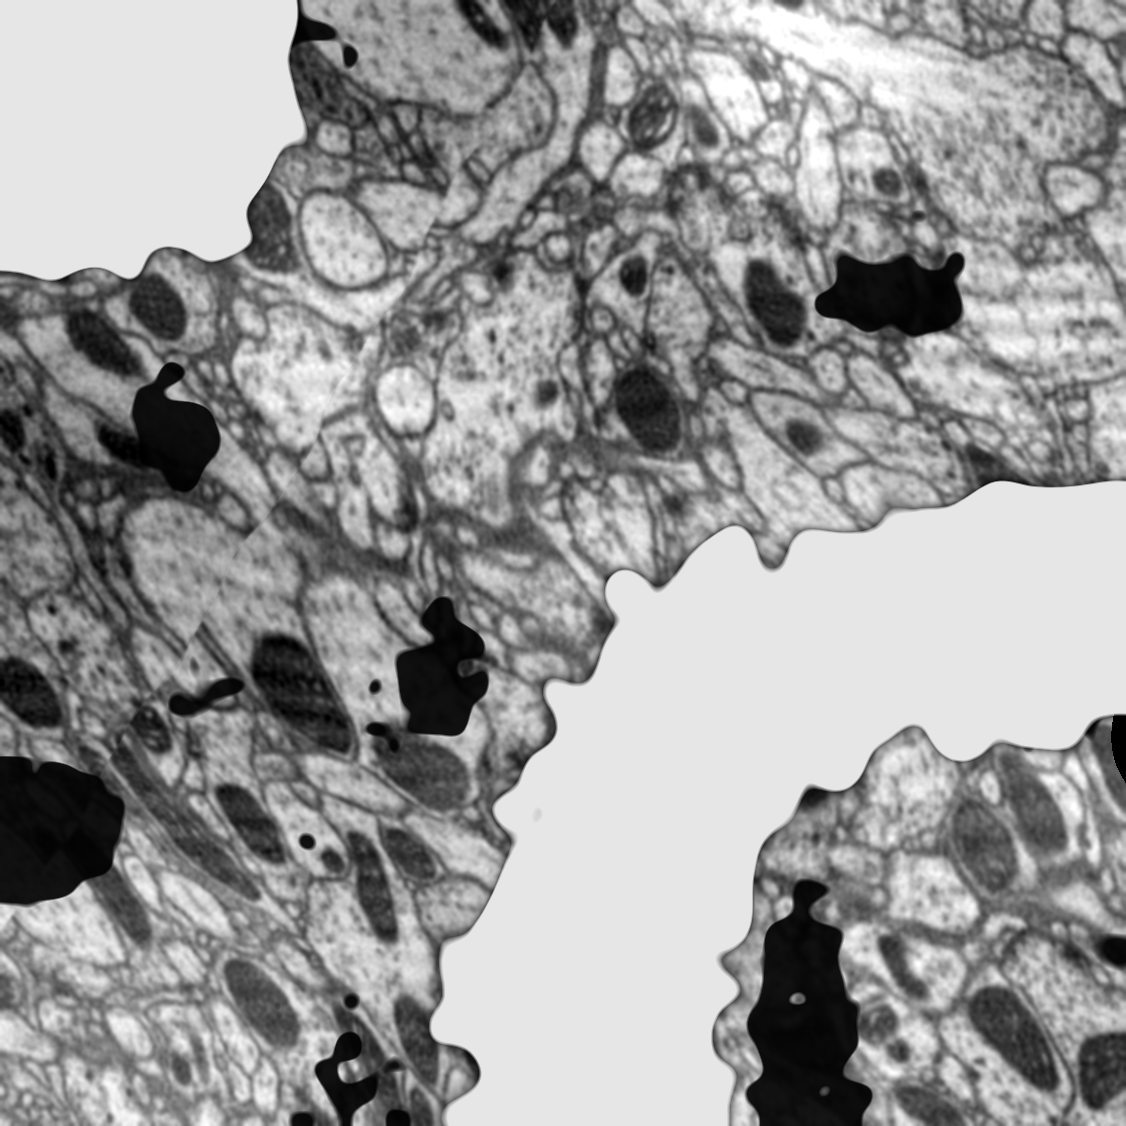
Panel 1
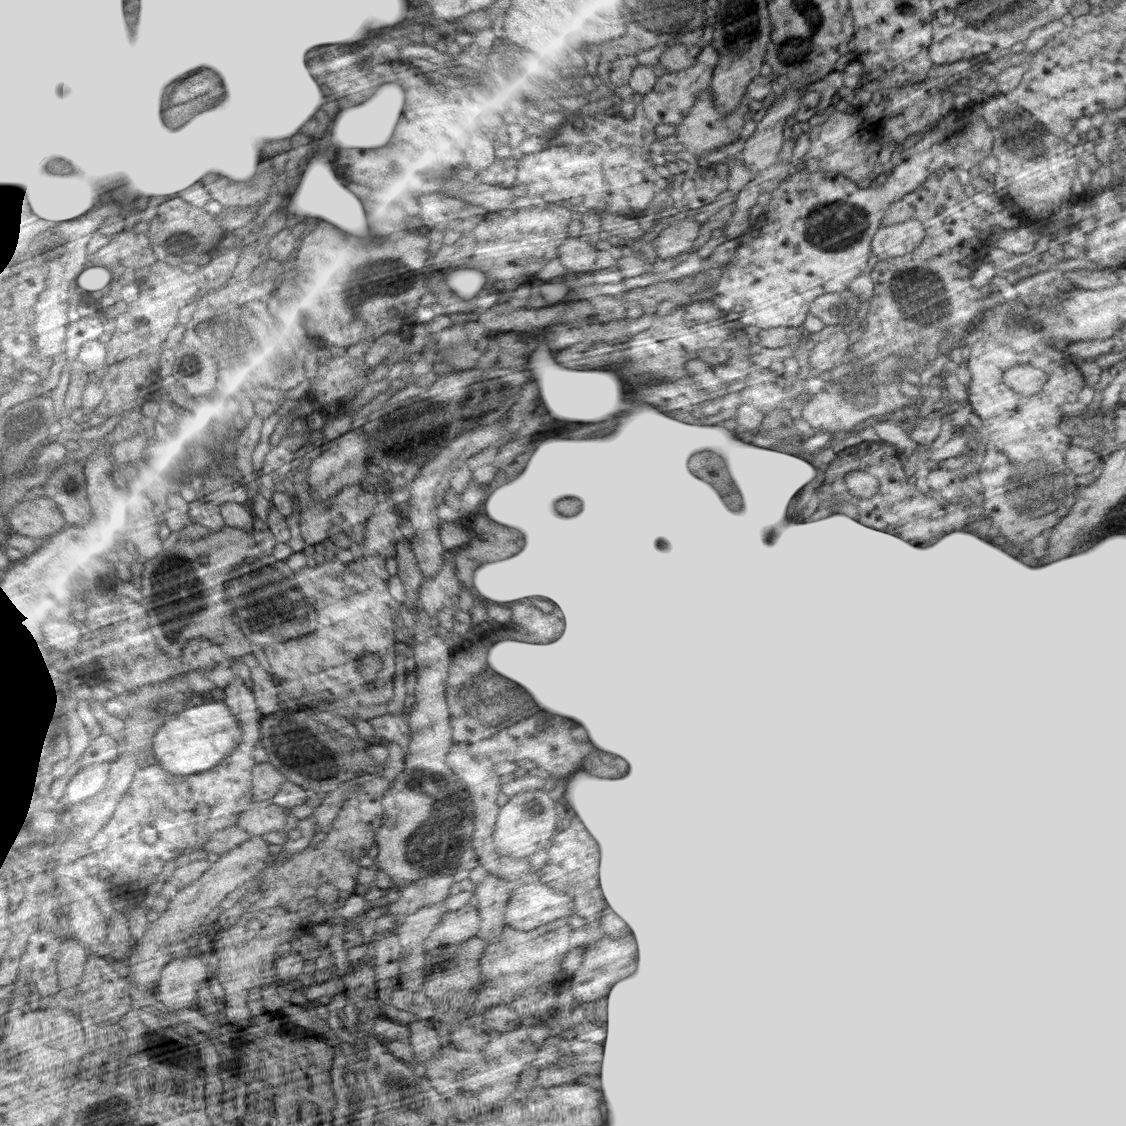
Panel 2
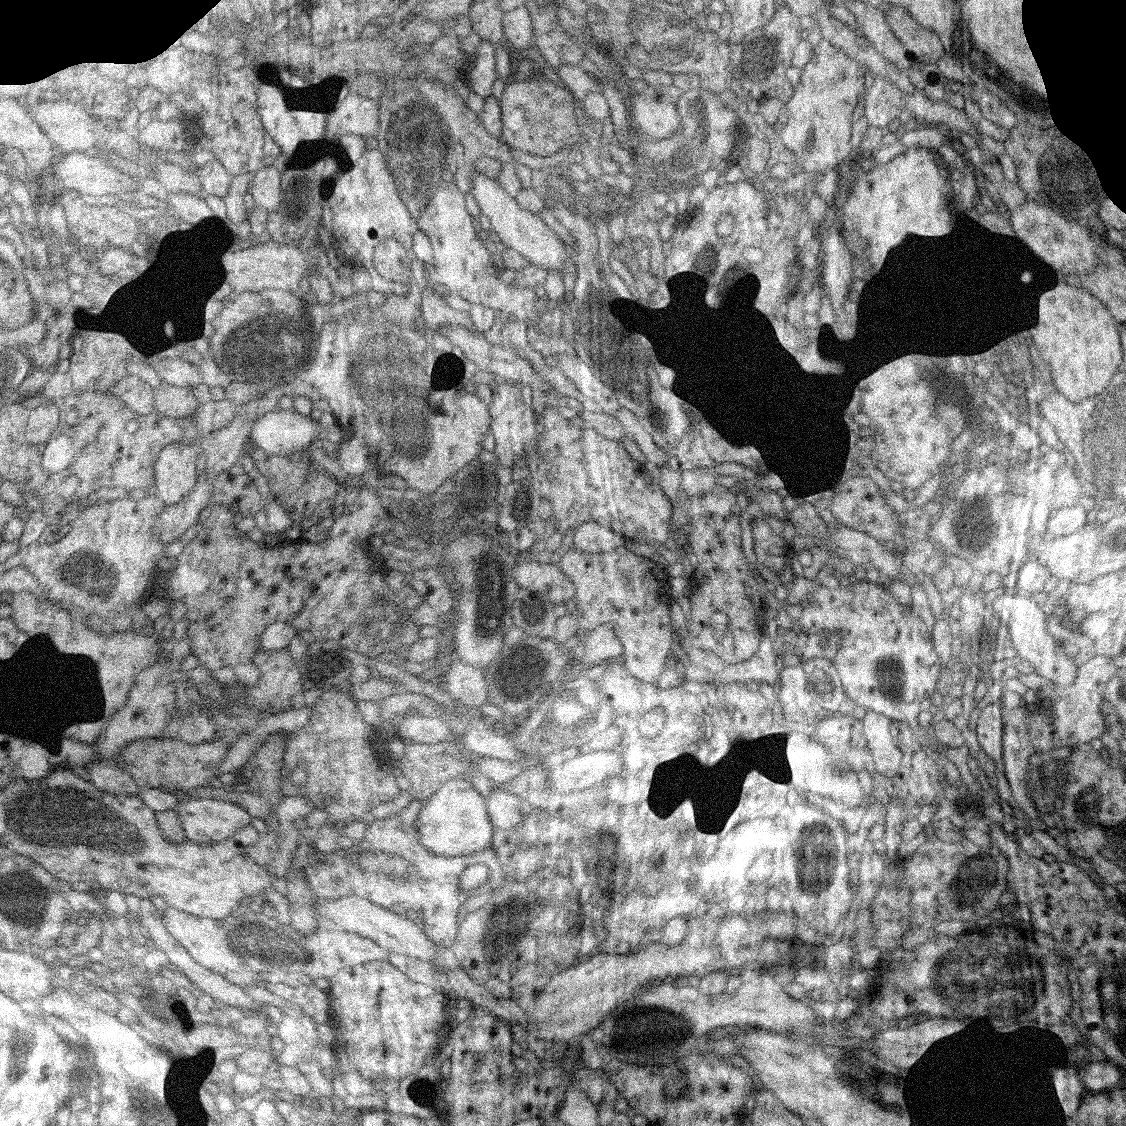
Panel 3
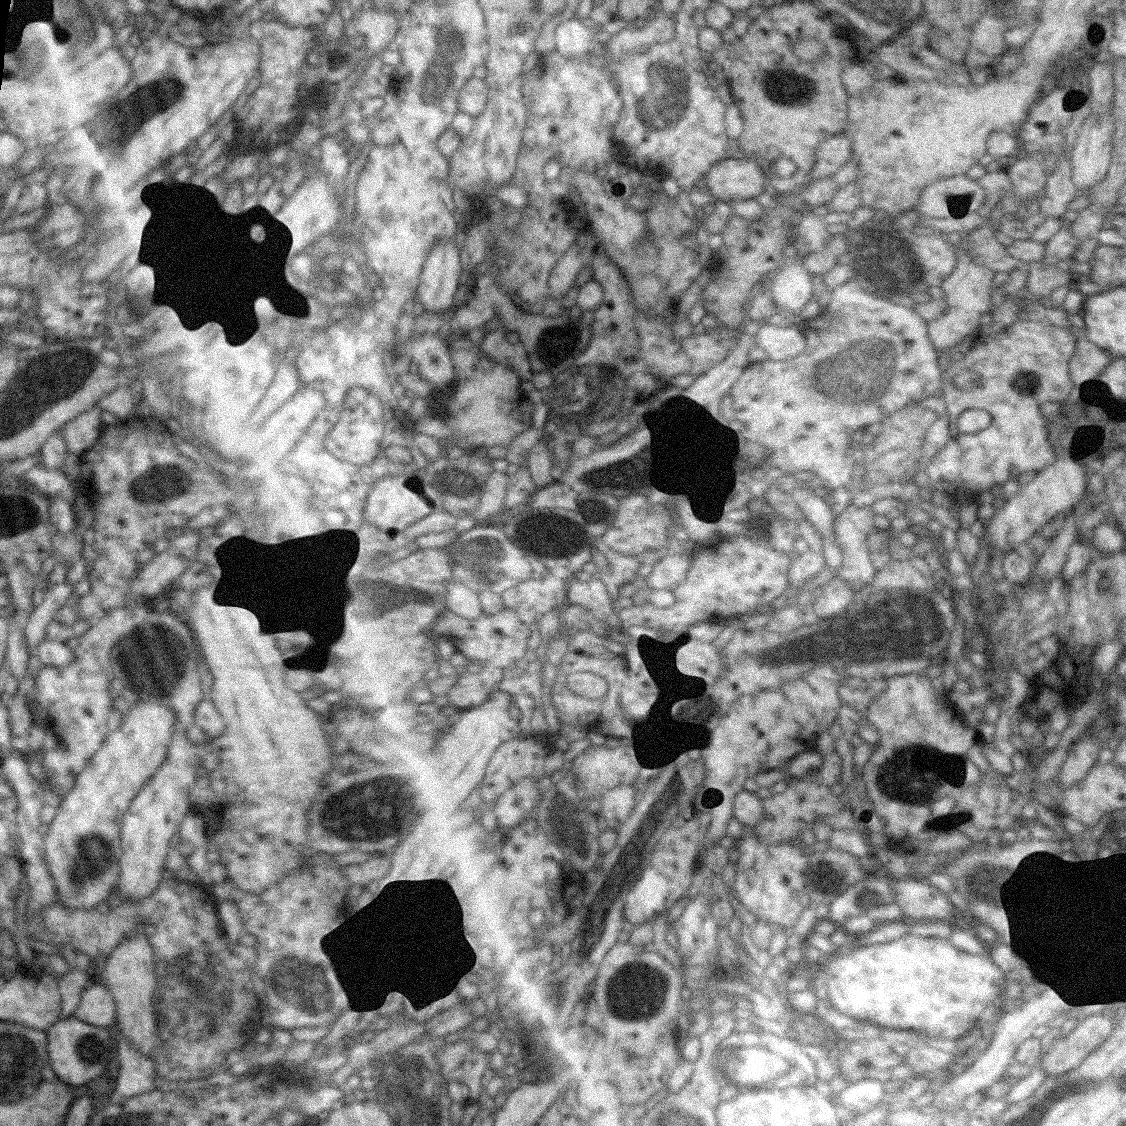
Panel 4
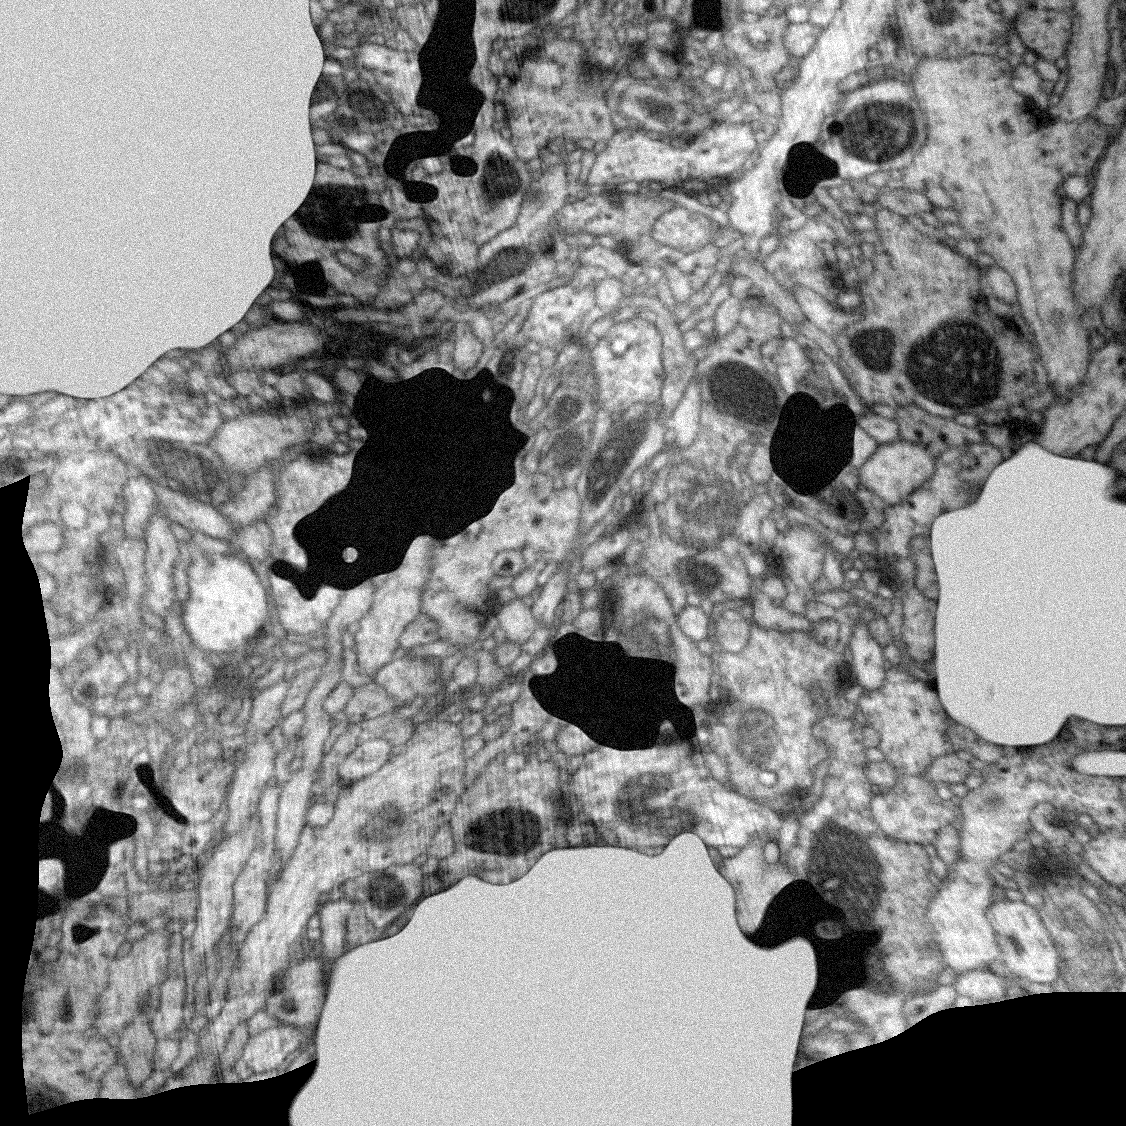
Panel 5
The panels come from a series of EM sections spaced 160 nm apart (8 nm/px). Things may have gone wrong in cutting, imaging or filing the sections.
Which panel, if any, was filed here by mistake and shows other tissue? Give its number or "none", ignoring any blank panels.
1

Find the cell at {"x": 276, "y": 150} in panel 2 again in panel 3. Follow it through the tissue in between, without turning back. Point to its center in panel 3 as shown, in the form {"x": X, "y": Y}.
{"x": 881, "y": 106}

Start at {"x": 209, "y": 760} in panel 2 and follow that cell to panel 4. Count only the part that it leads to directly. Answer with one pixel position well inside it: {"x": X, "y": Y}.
{"x": 1117, "y": 319}

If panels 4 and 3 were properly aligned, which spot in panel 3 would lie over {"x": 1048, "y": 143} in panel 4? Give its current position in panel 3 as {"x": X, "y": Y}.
{"x": 122, "y": 218}

